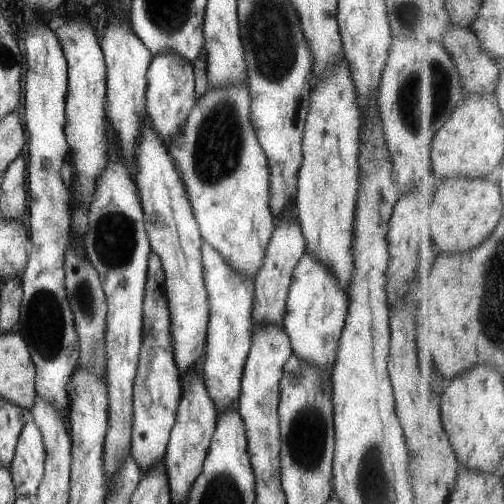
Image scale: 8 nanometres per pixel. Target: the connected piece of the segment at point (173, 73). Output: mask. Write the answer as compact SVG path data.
M156 54L151 57L146 73L145 113L155 130L155 134L169 142L175 134L179 134L182 122L185 122L189 110L195 106L193 93L193 67L179 54Z

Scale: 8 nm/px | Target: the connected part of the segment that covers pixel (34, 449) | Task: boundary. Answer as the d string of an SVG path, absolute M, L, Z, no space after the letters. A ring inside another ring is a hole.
M31 420L25 423L19 433L13 460L8 468L16 496L22 495L34 499L43 476L44 460L43 436Z

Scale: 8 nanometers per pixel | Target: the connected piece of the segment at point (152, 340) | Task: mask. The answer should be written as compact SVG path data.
M153 252L149 253L147 278L143 286L141 348L132 386L130 432L130 453L141 474L147 472L155 462L164 462L163 454L181 394L179 370L171 354L171 322L164 297L164 278L159 257Z

